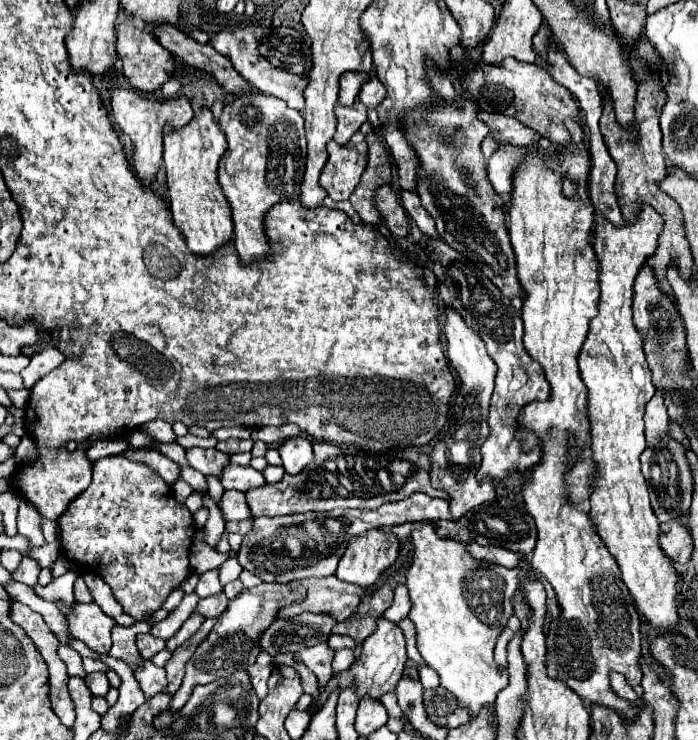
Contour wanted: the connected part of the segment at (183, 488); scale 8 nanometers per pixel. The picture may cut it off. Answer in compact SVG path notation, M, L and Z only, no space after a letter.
M177 479L177 481L171 485L171 491L175 493L175 499L177 499L179 503L183 503L183 501L185 501L185 497L187 497L193 489L191 489L183 479Z

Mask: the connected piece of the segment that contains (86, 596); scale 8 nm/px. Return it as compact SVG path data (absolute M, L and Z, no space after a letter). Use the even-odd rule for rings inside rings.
M81 577L75 581L75 601L77 603L91 603L93 601L93 597L91 597L91 593Z

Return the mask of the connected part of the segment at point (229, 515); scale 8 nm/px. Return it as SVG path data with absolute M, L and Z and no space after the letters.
M225 491L219 499L219 509L227 521L231 521L231 519L243 521L243 519L251 517L251 511L245 503L245 495L239 491Z

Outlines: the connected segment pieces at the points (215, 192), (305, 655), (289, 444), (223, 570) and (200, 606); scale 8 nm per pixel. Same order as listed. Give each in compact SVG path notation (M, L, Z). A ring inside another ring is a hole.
M201 109L201 115L187 123L187 127L175 131L167 127L165 131L163 163L167 171L167 197L173 223L179 227L191 253L199 257L211 255L215 249L225 247L233 237L231 205L217 179L217 163L227 151L227 139L213 121L209 109Z
M327 643L321 645L313 645L309 649L297 651L295 653L295 661L307 665L319 679L319 687L325 687L329 677L333 675L331 671L331 661L333 661L333 651L327 647Z
M293 437L293 439L287 439L287 441L281 443L279 455L283 459L285 473L297 475L299 471L303 471L311 463L311 459L313 459L313 445L305 437Z
M229 557L229 559L219 567L219 581L221 581L221 585L227 585L229 581L237 579L241 571L243 571L243 567L239 565L237 557Z
M219 593L219 595L213 595L211 599L201 599L197 603L195 613L203 615L203 617L219 617L225 611L227 603L229 603L229 599L225 597L225 593Z

